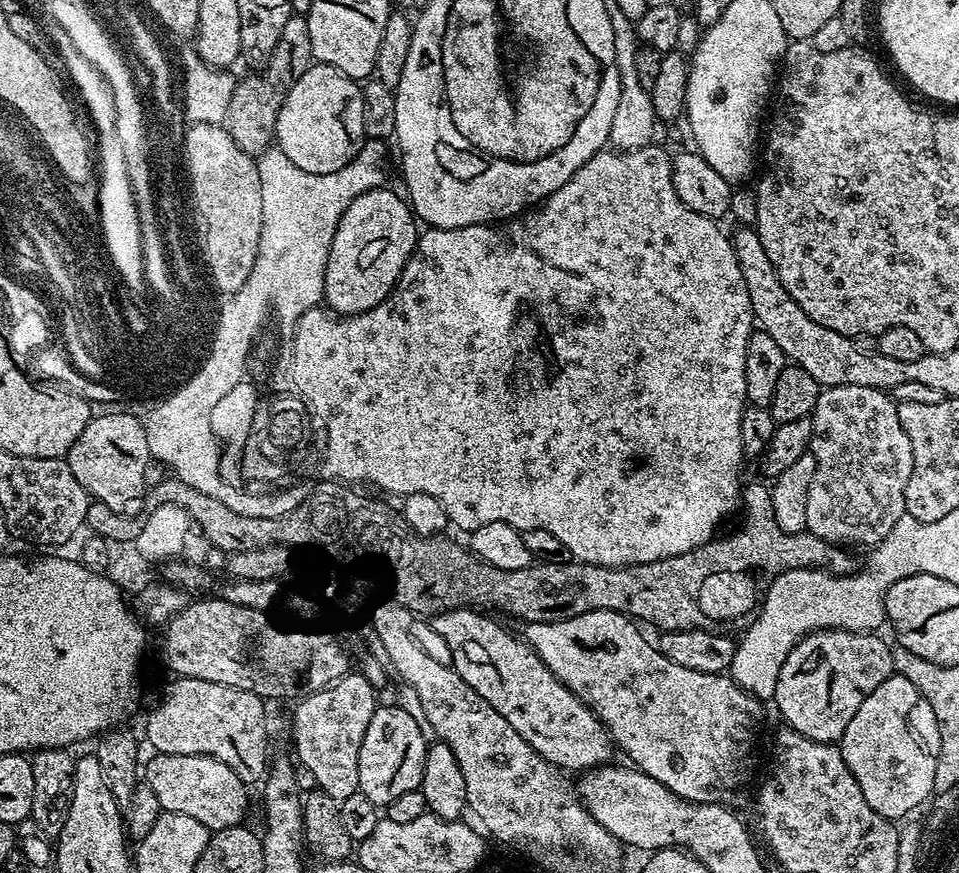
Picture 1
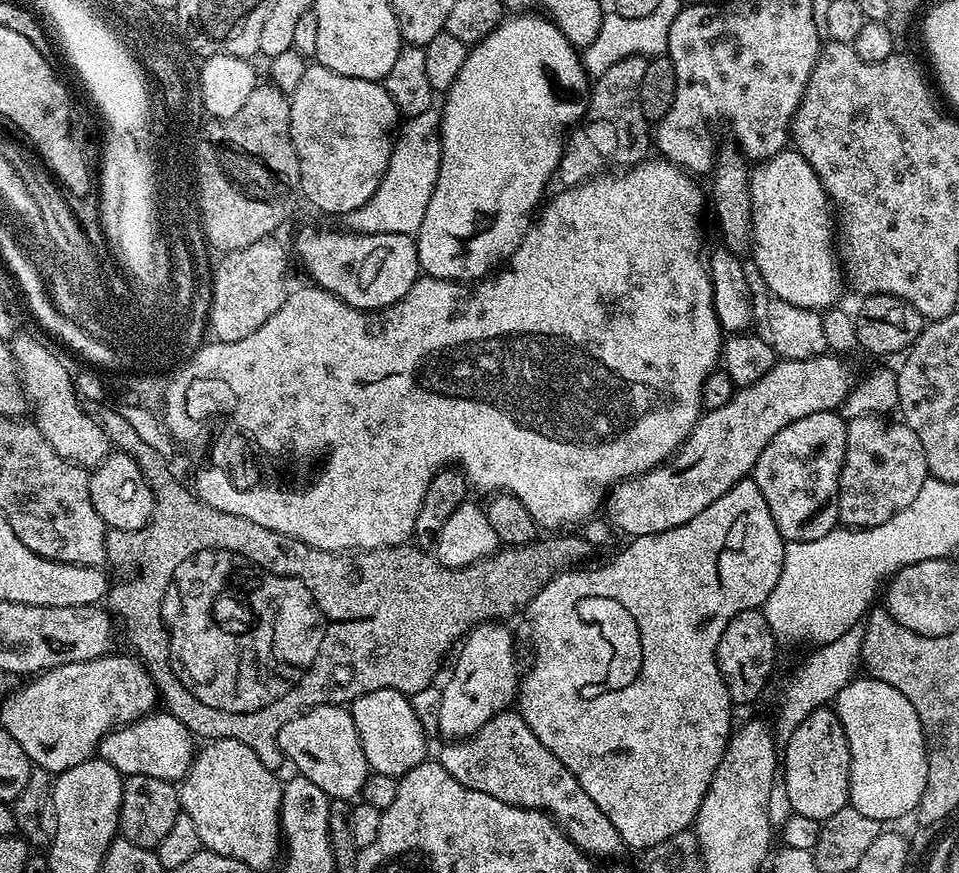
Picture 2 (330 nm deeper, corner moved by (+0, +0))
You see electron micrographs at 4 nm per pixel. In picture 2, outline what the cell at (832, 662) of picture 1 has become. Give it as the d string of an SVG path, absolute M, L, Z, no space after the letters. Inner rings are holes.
M831 707L814 710L800 723L798 730L790 734L790 742L782 749L782 767L786 778L786 794L790 794L790 806L795 815L823 822L838 814L838 810L849 807L850 746L846 742L842 722Z

